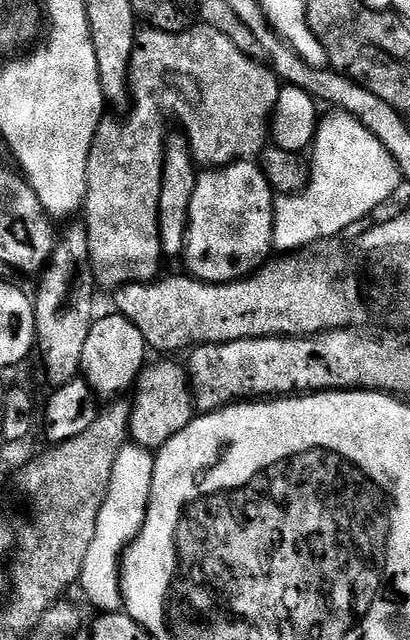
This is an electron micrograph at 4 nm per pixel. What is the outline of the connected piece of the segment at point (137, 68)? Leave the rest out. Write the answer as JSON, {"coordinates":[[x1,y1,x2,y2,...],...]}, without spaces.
{"coordinates":[[196,24,181,34,151,28,137,33,136,46,128,61,130,109,120,117,124,119,105,116,100,121,86,168,88,191,84,197,82,221,88,230,92,275,101,287,119,288,132,282,151,282,161,273,160,258,164,249,160,243,158,196,162,192,164,167,164,113,173,114,180,121,179,129,187,134,192,156,201,167,229,166,232,162,255,159,265,149,281,85,280,79,263,61,244,54,227,36,209,26]]}

